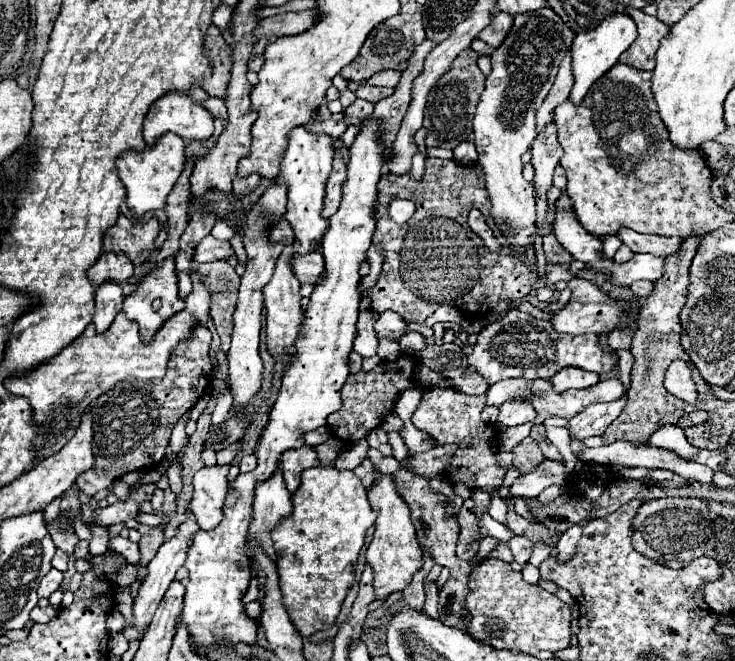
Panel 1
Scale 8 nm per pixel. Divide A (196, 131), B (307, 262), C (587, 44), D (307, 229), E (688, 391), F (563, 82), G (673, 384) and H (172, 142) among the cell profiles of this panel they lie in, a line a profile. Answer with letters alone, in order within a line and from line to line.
A
B
C
D
E G
F
H

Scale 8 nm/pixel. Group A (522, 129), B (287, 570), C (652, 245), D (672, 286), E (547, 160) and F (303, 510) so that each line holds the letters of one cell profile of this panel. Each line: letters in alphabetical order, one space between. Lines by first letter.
A
B F
C
D
E

